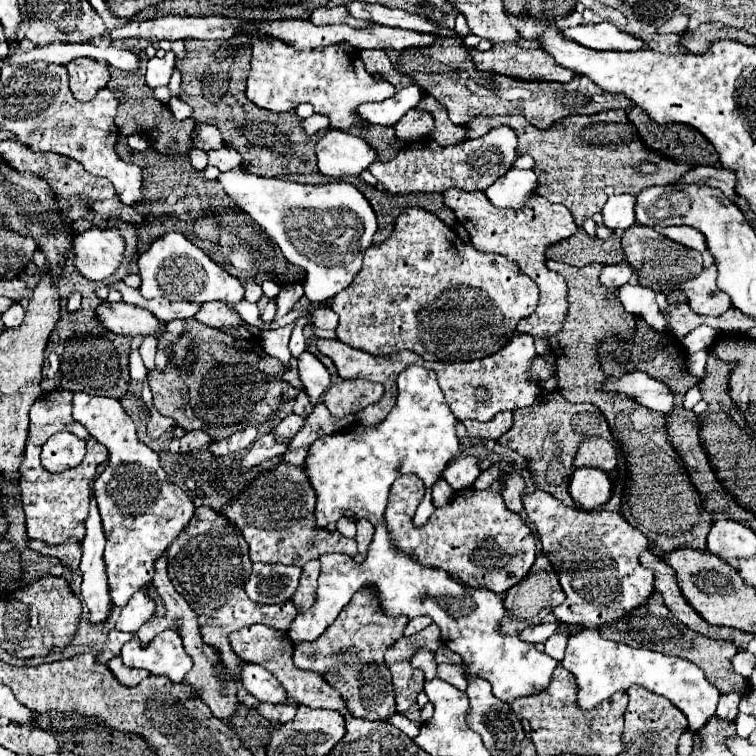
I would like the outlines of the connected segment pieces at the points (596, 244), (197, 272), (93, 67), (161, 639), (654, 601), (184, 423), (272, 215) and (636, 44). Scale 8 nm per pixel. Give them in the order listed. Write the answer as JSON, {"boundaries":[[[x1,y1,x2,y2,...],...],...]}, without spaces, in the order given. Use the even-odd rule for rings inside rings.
{"boundaries":[[[580,227,572,237,550,245,546,249,546,259,562,261,574,267,584,267,594,261,602,265,614,265,618,261,624,261,624,255,620,247,620,237,612,235,608,239,592,239]],[[166,233,158,241,150,245,138,259,139,275,141,277,140,293,146,299,164,297,168,301,232,301,238,303,244,299,242,283,228,275,218,263,214,263,202,249,192,245,180,233]],[[74,59,66,67,70,73,70,91,82,103,92,101,94,95,110,81,108,65,94,59]],[[176,631,158,633,150,645,140,645,136,635,122,647,120,653,124,665,146,669,152,675,166,675,174,683,182,683,192,669,192,659,182,647,182,639]],[[656,591,650,595,650,599,646,599,646,603,636,607,632,613,626,613,618,623,602,625,600,635,618,643,626,643,630,647,646,647,650,651,658,651,664,655,676,655,676,657,688,659,690,663,698,665,704,671,706,679,720,693,750,691,748,679,736,675,730,665,730,659,736,655,736,647,730,641,712,641,712,639,706,639,704,635,698,635,696,631,690,631,686,625,674,619,670,611,666,611,666,607,662,607,662,595,658,595]],[[194,317,186,319,184,335,194,335,194,339,202,343,202,359,198,359,198,367,194,367,190,375,182,375,182,371,170,363,162,373,158,369,148,373,154,407,160,415,172,417,174,427,182,427,184,431,202,429,212,441,222,441,242,427,266,423,266,417,276,413,280,403,290,401,300,393,280,379,284,373,282,363,262,351,258,337,236,341,218,329,198,323]],[[244,169,220,173,218,181,228,197,280,243,284,257,306,271,304,297,310,303,324,303,354,283,362,267,362,253,372,245,378,223,370,203,352,183,306,185,274,177,256,177]],[[598,23,598,25,578,25,560,29,564,39,576,41,588,49,614,49,614,51,638,51,644,49,644,43,620,29,612,23]]]}

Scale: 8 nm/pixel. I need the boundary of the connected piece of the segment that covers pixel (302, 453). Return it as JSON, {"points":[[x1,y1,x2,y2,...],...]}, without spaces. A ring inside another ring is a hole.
{"points":[[309,446,292,450,290,453,284,453,282,455,282,459,284,459,286,463,290,463,295,466,302,465,308,455,308,449]]}

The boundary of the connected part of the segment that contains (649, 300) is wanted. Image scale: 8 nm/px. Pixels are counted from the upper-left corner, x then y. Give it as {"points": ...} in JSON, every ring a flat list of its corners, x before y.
{"points":[[628,283,628,285,618,287,616,295,618,295,618,301,622,303,624,311,628,311,630,315,638,315,638,317,646,319,650,323,650,327,656,331,668,331,668,323,656,305,654,291,644,289,638,283,636,285]]}

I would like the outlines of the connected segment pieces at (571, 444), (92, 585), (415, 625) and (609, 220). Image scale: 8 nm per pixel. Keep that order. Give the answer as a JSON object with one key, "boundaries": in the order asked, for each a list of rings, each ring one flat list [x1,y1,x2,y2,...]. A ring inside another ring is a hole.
{"boundaries":[[[554,391,550,395,540,393,538,399,534,401,534,405,518,409,514,413,514,425,510,427,510,431,504,433,496,441,526,457,530,477,532,477,532,483,536,485,536,489,554,495,556,499,560,499,566,505,576,505,568,493,568,485,570,485,570,479,574,473,572,461,574,461,574,455,576,455,580,443,586,437,590,437,590,433,614,443,608,423,600,415,598,407,594,407,590,403,578,403,578,405,568,403,566,399,562,399,562,395,558,391]],[[94,495,90,497,90,513,86,521,86,537,82,541,82,601,88,605,90,611,90,623,98,625,106,621,114,609,110,589,108,589,108,577,106,577,106,563,104,563,104,529,102,529,102,517,96,505]],[[414,617,414,619,408,621,408,625,406,625,406,629,404,629,404,635,414,635,414,633,422,631,424,627,428,627,430,623,432,623,430,617]],[[612,195,602,209,602,219,612,231,626,231,634,223,634,195]]]}

